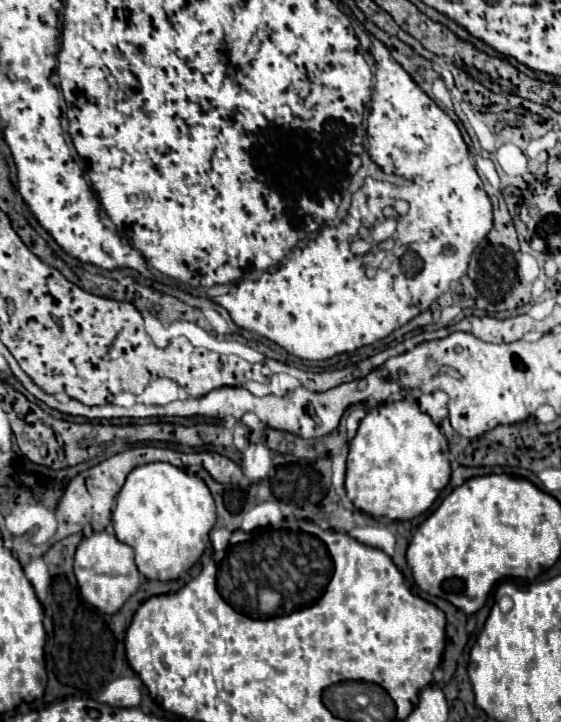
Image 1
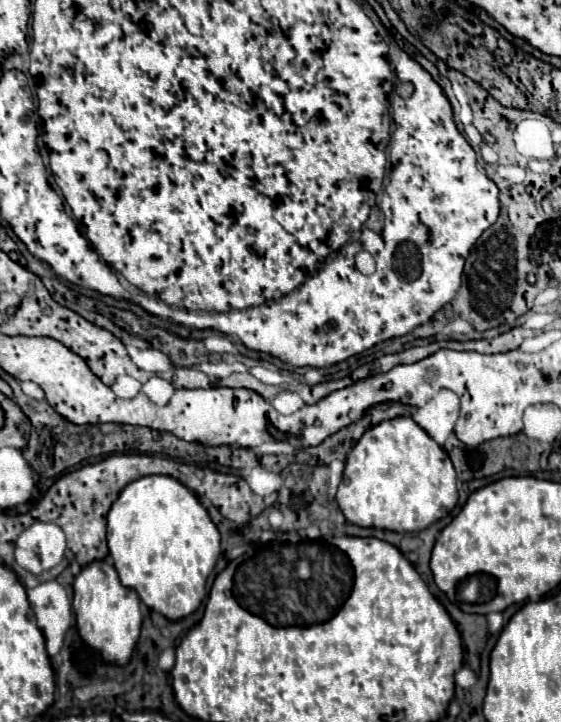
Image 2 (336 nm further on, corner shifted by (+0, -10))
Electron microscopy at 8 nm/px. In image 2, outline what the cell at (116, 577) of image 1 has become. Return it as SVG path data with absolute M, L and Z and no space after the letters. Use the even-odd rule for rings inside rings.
M93 561L83 567L73 581L73 589L73 611L81 639L91 649L99 651L99 655L103 655L107 663L119 663L119 667L123 667L123 663L131 659L131 651L135 651L135 643L139 641L141 633L143 615L139 595L133 589L121 585L119 575L109 561Z

